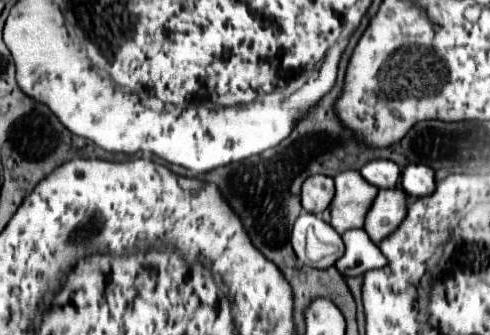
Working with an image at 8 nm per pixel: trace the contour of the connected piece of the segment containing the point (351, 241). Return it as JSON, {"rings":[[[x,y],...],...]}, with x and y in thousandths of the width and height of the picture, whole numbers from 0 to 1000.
{"rings":[[[710,687],[698,699],[698,716],[706,728],[706,752],[686,782],[686,800],[698,824],[739,824],[751,806],[788,794],[788,764],[780,764],[776,740],[743,687]]]}

